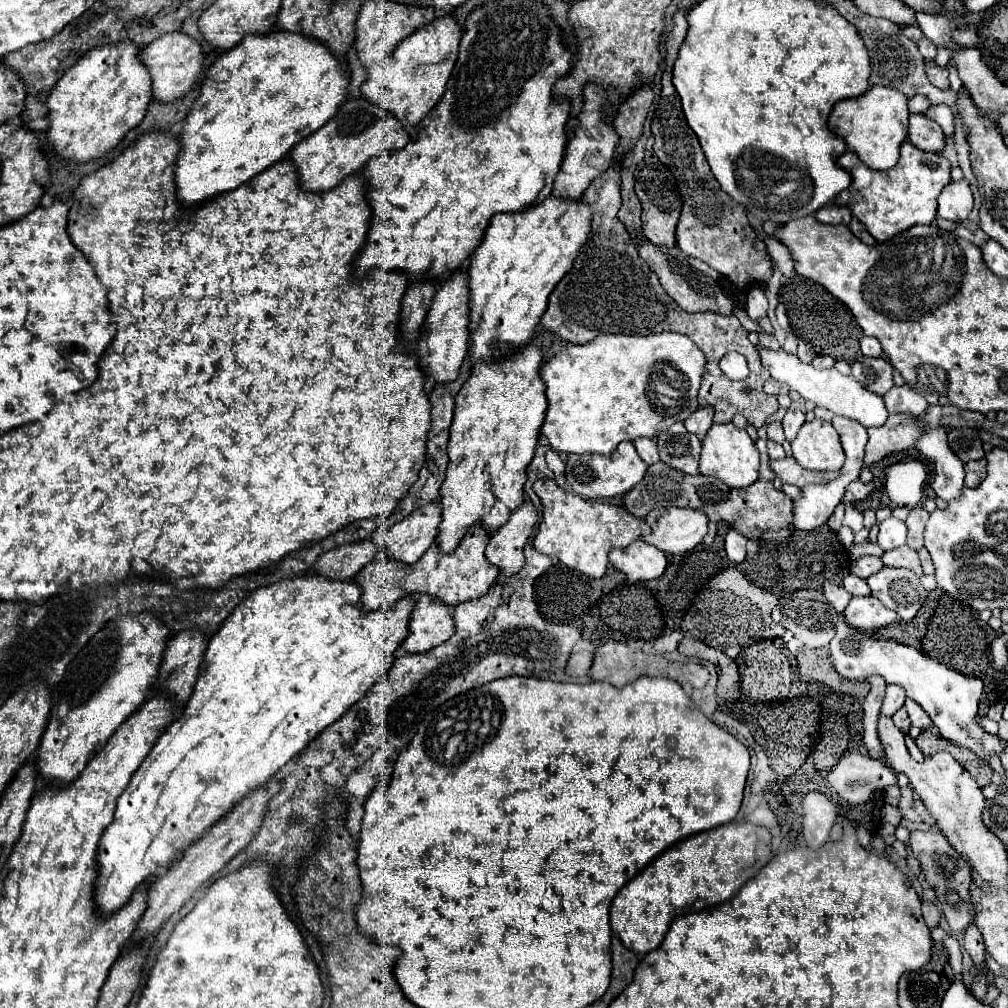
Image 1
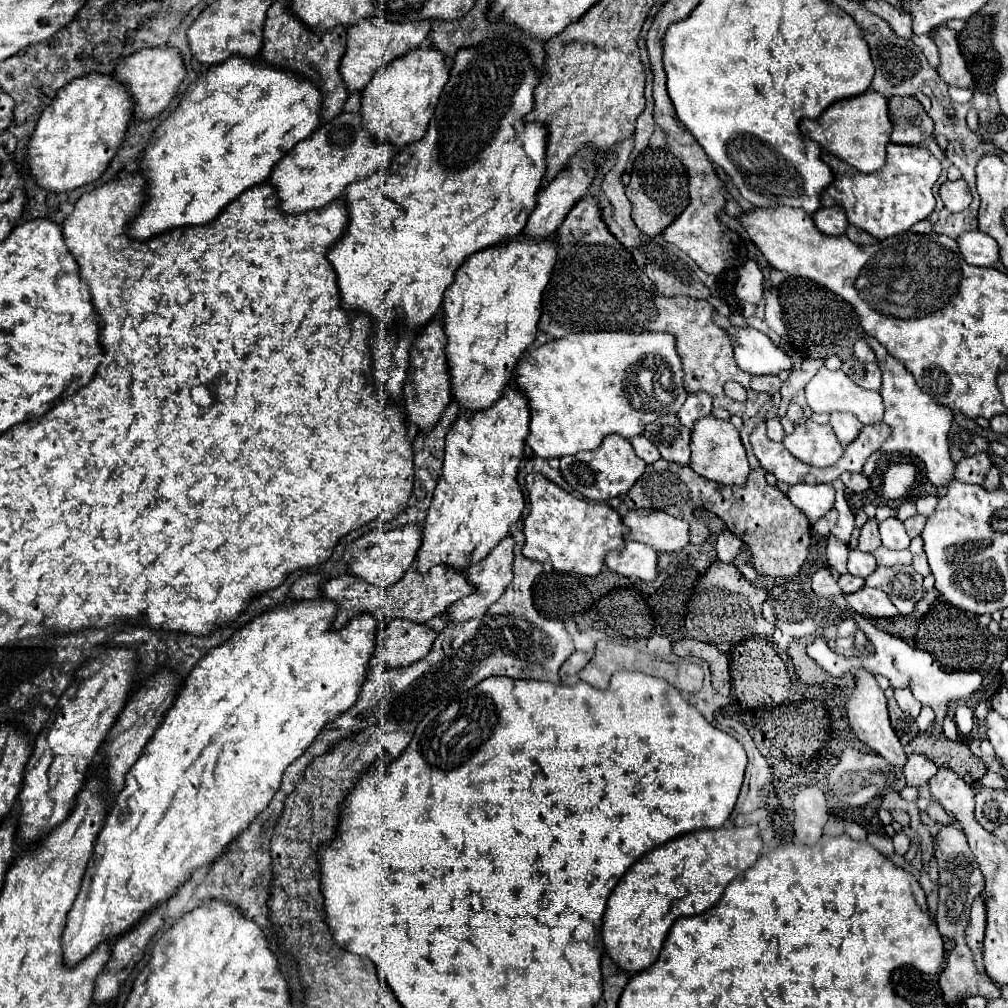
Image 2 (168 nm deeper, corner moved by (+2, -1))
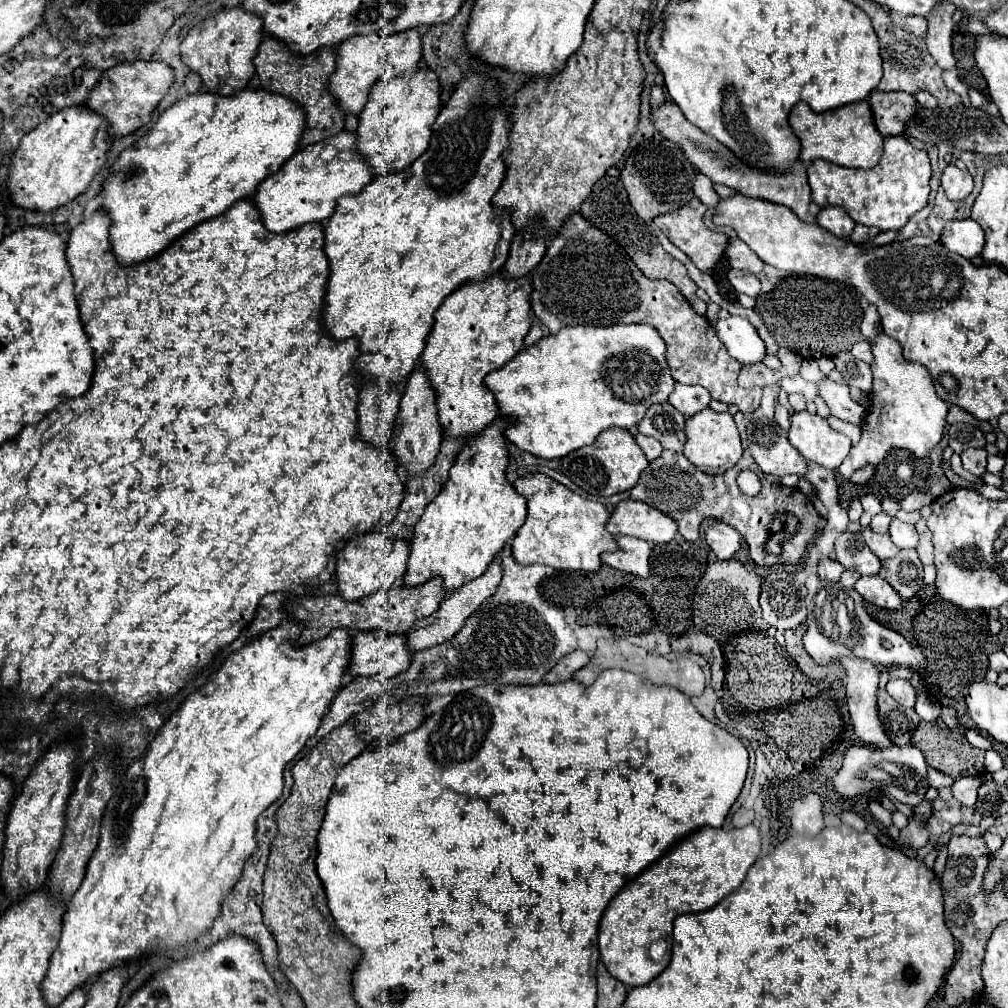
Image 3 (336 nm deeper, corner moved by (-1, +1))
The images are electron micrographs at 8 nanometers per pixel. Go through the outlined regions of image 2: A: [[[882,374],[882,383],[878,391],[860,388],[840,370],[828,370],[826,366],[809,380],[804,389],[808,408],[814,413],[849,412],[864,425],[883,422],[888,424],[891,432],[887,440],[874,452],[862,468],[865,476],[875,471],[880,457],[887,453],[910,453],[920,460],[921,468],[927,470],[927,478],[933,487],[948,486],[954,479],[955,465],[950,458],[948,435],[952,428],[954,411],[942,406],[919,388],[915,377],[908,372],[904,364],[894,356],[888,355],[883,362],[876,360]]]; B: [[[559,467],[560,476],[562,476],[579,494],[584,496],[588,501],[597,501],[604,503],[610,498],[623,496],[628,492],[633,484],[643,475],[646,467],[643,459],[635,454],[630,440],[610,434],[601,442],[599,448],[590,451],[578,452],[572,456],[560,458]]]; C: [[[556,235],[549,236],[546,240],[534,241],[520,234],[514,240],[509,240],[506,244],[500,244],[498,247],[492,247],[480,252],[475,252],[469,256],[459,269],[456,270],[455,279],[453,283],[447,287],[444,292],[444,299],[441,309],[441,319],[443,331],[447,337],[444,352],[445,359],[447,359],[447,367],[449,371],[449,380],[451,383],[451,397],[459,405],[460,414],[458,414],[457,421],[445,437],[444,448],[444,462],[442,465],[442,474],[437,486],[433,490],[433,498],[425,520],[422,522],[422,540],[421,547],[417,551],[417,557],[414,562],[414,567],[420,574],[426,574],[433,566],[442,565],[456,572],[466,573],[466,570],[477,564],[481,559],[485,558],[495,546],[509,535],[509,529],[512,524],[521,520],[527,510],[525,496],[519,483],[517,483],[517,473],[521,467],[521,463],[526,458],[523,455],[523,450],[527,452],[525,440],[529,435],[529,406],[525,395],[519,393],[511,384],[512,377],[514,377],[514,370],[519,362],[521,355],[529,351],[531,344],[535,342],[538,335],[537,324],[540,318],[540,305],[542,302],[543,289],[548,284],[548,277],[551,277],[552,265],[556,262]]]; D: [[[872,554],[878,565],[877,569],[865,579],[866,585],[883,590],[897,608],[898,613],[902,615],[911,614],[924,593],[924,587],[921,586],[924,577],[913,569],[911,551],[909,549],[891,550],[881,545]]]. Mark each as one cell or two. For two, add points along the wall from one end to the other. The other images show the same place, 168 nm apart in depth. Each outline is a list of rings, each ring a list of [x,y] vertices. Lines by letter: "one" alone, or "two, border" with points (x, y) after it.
A: two, border (878, 390), (883, 407), (882, 421)
B: one
C: two, border (511, 384), (492, 405), (477, 411), (464, 410), (460, 412)
D: two, border (911, 564), (894, 565), (878, 565)

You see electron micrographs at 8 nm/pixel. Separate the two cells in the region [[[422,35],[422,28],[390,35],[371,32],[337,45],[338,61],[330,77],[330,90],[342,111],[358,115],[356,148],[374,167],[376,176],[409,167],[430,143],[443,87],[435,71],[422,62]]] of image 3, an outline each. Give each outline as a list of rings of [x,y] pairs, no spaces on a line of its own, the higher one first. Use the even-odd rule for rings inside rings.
[[[422,28],[385,35],[379,32],[351,36],[337,45],[338,61],[330,77],[330,90],[345,113],[360,115],[372,85],[381,78],[389,79],[412,73],[422,62]]]
[[[423,62],[419,63],[412,73],[404,73],[389,79],[381,78],[372,85],[364,109],[358,115],[359,123],[355,132],[358,154],[361,154],[362,158],[374,167],[376,176],[384,176],[409,167],[427,150],[433,132],[432,125],[436,122],[441,109],[442,88],[439,85],[438,75]]]

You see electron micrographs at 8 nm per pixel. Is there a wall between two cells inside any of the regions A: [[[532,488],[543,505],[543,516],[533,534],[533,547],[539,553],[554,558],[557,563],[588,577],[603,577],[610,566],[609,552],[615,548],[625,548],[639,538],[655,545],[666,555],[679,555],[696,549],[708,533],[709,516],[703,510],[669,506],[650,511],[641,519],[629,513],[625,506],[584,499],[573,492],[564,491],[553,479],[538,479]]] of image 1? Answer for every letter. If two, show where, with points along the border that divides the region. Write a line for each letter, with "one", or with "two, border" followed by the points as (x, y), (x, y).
A: two, border (644, 519), (650, 531), (640, 538)

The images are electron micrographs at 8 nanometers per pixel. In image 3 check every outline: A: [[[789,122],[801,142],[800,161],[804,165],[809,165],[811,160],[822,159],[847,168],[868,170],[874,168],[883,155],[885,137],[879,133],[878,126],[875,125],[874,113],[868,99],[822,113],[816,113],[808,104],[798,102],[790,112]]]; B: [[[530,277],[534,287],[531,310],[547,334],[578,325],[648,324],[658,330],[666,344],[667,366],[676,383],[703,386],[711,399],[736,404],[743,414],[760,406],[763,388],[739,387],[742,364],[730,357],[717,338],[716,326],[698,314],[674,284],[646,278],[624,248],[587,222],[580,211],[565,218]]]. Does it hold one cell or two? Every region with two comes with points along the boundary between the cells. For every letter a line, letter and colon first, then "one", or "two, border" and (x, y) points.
A: one
B: one

